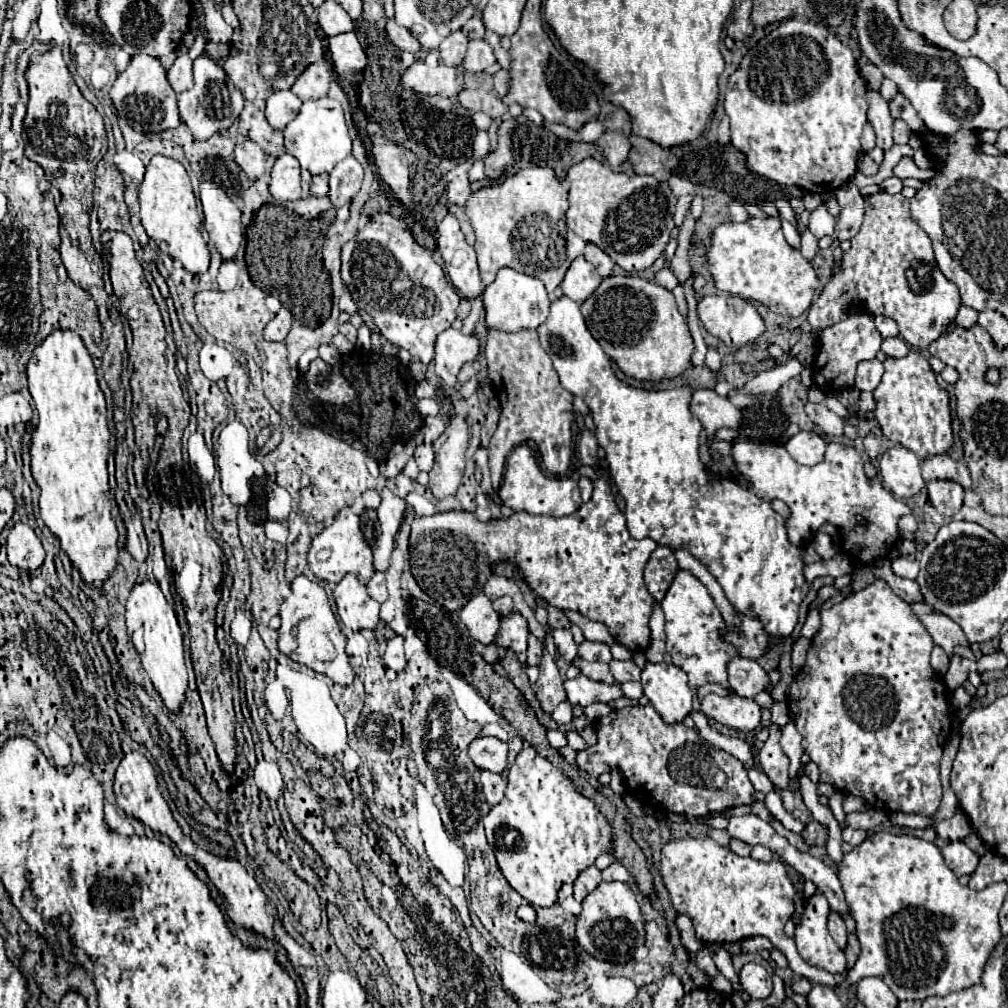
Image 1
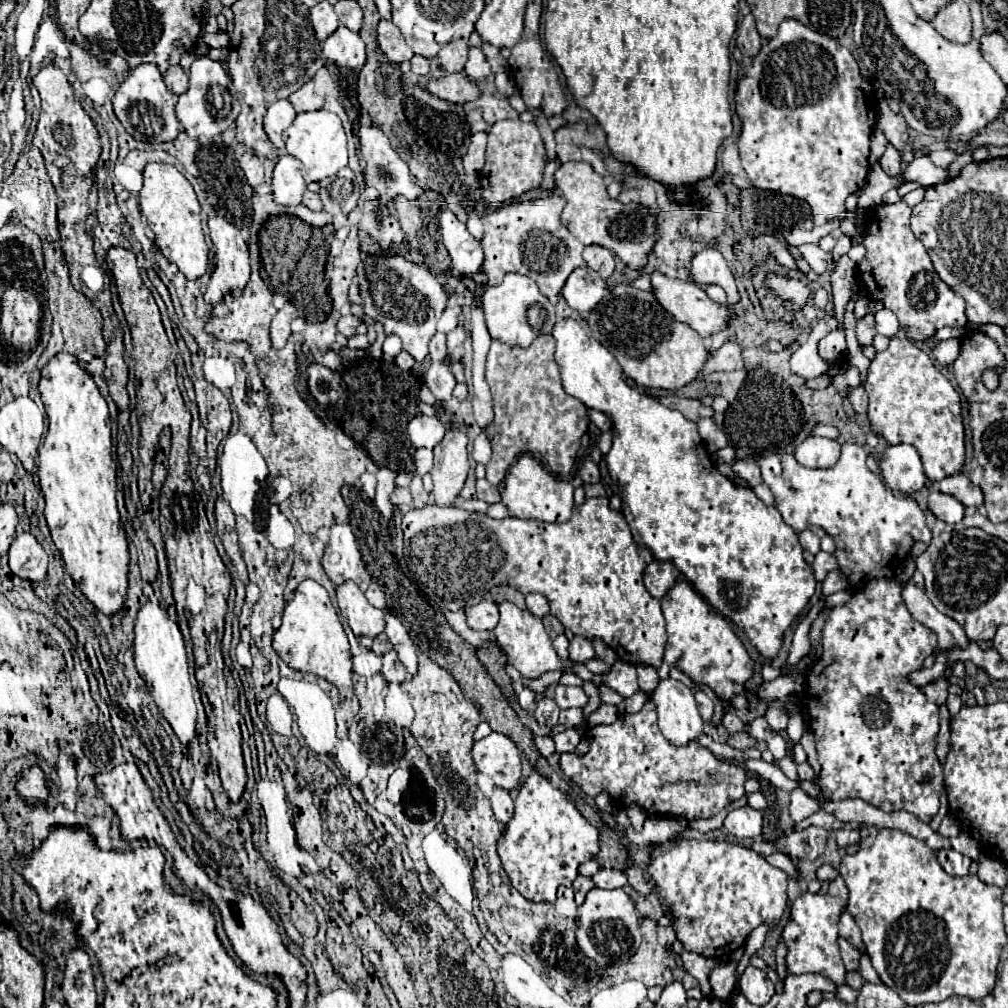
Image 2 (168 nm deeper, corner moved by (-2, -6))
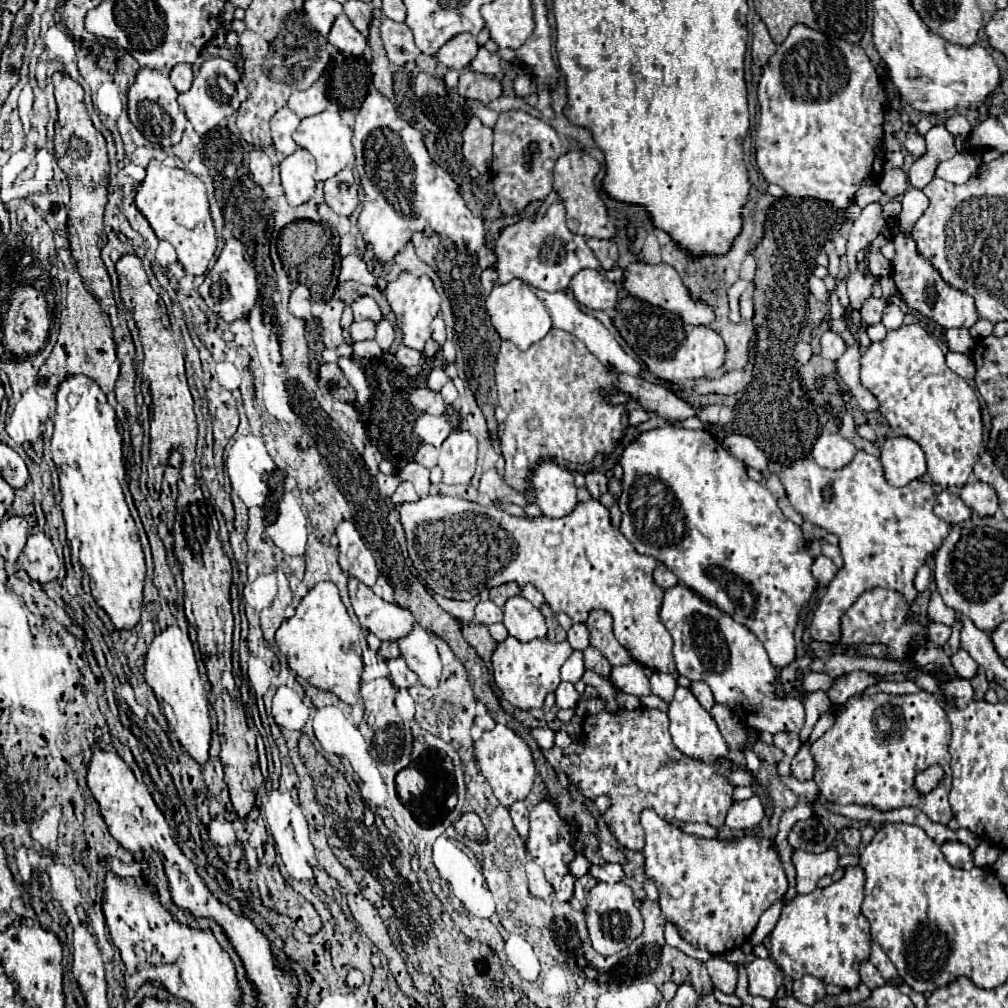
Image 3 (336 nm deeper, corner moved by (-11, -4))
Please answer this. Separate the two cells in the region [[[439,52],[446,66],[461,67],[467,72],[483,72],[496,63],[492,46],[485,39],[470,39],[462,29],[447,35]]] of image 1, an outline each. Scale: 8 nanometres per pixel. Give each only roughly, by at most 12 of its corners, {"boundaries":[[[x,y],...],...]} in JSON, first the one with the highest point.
{"boundaries":[[[462,29],[447,35],[439,45],[440,58],[461,67],[469,41]],[[470,39],[461,68],[483,72],[496,63],[485,39]]]}

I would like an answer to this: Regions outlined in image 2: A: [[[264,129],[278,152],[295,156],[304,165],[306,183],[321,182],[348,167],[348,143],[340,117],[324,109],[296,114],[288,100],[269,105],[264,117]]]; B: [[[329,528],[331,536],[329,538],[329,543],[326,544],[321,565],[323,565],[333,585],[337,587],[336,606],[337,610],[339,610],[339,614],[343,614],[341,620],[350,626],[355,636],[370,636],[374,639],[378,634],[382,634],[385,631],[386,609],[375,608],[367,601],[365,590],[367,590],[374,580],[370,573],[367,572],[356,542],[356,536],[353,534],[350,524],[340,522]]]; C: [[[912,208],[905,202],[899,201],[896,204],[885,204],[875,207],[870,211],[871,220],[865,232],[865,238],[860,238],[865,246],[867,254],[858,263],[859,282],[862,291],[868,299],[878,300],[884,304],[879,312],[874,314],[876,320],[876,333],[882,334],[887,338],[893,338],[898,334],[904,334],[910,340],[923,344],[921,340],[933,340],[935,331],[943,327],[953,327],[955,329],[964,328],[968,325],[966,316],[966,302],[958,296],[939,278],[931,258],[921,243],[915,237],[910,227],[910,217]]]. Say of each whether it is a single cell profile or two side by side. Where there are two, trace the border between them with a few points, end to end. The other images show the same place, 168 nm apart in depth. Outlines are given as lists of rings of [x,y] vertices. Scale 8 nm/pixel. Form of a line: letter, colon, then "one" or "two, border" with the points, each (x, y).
A: two, border (296, 114), (281, 135), (284, 151)
B: two, border (336, 586), (350, 579), (364, 593)
C: two, border (884, 307), (887, 307), (896, 316), (901, 331)

